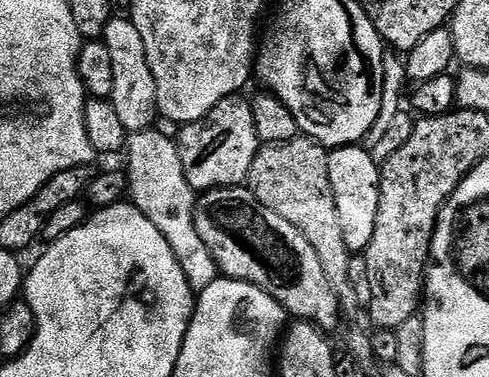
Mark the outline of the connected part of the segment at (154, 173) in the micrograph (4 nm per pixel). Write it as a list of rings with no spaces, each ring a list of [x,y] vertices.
[[[156,130],[136,132],[126,147],[129,200],[169,242],[185,278],[192,289],[208,288],[217,278],[215,258],[196,224],[197,193],[185,178],[179,145]]]

